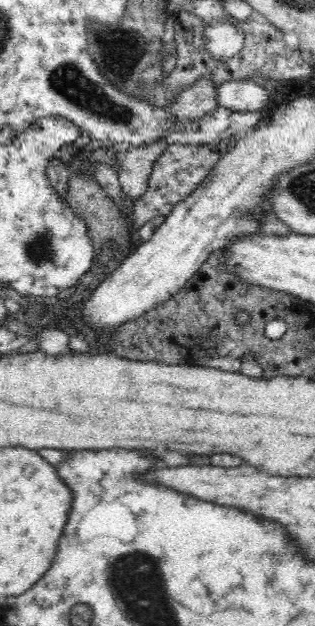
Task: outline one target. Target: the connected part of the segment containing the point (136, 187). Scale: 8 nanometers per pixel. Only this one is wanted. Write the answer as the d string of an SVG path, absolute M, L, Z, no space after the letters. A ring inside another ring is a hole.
M164 139L128 147L124 162L117 166L117 173L124 194L132 202L142 198L142 194L148 190L148 176L154 164L163 156L162 152L166 152L166 148Z

